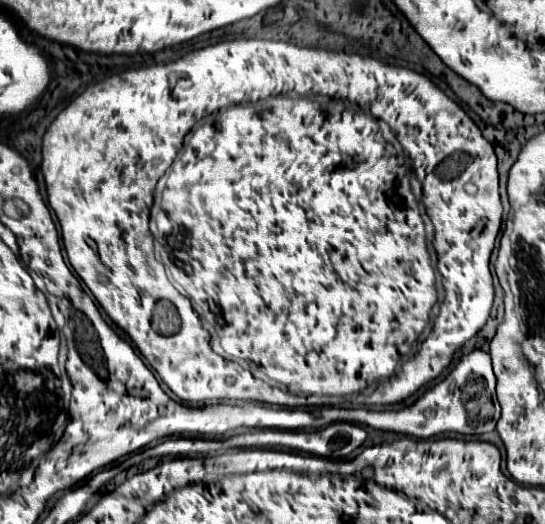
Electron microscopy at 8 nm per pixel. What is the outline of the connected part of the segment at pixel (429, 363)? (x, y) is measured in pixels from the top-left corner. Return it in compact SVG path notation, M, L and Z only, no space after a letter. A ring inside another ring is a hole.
M237 38L237 40L225 40L225 42L217 42L217 44L213 44L213 46L205 46L205 48L192 50L185 54L185 56L175 60L175 62L169 62L169 64L161 64L161 66L152 64L127 68L127 70L121 73L113 74L109 76L109 78L105 78L105 80L101 80L101 82L89 86L89 88L87 88L83 94L79 94L65 110L59 112L59 116L53 120L53 124L49 126L49 130L47 130L45 136L43 136L43 164L41 164L41 172L43 172L45 184L47 184L47 200L49 200L49 206L51 206L56 218L59 218L63 247L67 252L67 258L69 258L73 270L79 274L79 278L85 282L85 286L93 292L93 296L95 296L97 302L103 306L103 310L109 314L109 318L133 340L133 344L135 344L135 346L139 348L139 352L147 358L147 362L149 362L151 368L161 376L161 380L171 388L171 392L173 392L177 398L181 398L183 402L189 402L189 404L205 404L205 402L213 402L213 400L243 400L243 402L255 400L255 402L271 404L271 406L299 408L299 406L311 406L311 400L309 400L309 398L299 398L299 394L305 394L305 396L311 396L311 394L317 394L317 396L347 396L347 394L359 394L359 392L363 392L365 388L369 388L369 386L373 386L373 384L379 384L379 382L385 380L385 378L387 378L387 380L381 382L381 386L377 386L373 394L369 394L369 396L359 394L359 396L355 396L355 400L357 400L359 404L367 404L367 406L375 406L375 404L381 404L381 406L385 406L385 404L397 404L397 402L407 400L407 398L413 396L415 392L419 392L425 384L429 384L429 382L435 380L437 376L441 376L441 372L451 364L455 352L459 352L459 350L463 348L463 344L465 344L469 338L473 338L473 336L487 324L489 314L491 314L495 289L493 278L491 278L491 270L489 270L489 258L491 258L491 252L493 252L493 248L495 248L495 238L497 238L497 234L499 234L501 216L503 216L503 206L501 206L501 200L499 200L499 174L497 174L497 156L495 156L495 150L493 150L491 142L485 140L485 136L481 134L479 126L469 118L469 114L467 114L457 102L453 102L443 90L439 90L427 76L423 76L423 74L419 74L419 72L415 72L415 70L397 66L397 64L385 64L385 62L379 62L379 60L375 60L375 58L359 56L359 54L351 54L351 56L349 56L349 54L345 54L345 52L327 52L327 50L323 50L323 48L301 48L301 46L287 44L287 42L279 42L279 40L259 40L259 38L245 38L245 40L239 40L239 38ZM177 72L181 74L181 78L179 78L177 86L171 90L171 88L169 88L169 76L171 76L171 74L177 74ZM283 92L297 92L297 94L301 94L301 96L291 98L291 96L285 96ZM199 118L203 120L201 124L205 124L205 122L211 122L211 124L205 124L205 126L199 124L199 128L195 128L195 130L191 132L191 140L181 146L185 134L193 128L193 124L195 124ZM377 118L383 118L383 120L395 130L399 142L403 144L403 148L407 150L407 154L413 158L415 172L417 172L419 178L423 180L423 204L425 204L427 216L433 220L435 230L437 230L435 240L433 240L433 246L435 246L435 250L437 250L437 258L439 258L437 268L439 268L439 272L441 272L441 276L443 276L443 290L445 290L445 298L443 298L443 304L441 304L441 312L439 312L439 316L437 316L437 320L435 320L435 326L433 326L431 334L419 344L419 352L417 352L411 360L405 360L405 362L403 362L403 368L401 368L399 374L395 374L395 370L397 370L397 366L399 366L399 362L401 362L401 354L407 354L407 352L411 350L411 346L421 338L425 326L429 324L429 314L431 314L433 306L439 302L439 298L437 298L437 288L435 288L435 268L433 268L431 256L429 256L429 252L427 252L423 216L421 216L417 198L413 196L411 184L409 184L409 166L407 166L407 158L405 158L405 154L397 154L395 146L383 138L381 128L379 128L379 124L377 124ZM163 172L167 172L167 180L165 180L165 188L163 188L163 192L161 192L159 212L157 212L157 216L155 216L155 256L153 256L153 236L151 236L151 232L149 232L147 218L149 218L149 204L153 204L153 188L155 188L157 180L163 176ZM155 258L165 264L167 274L169 274L181 288L183 288L183 282L185 282L187 288L185 288L183 292L185 292L189 298L205 298L209 304L215 306L217 316L219 316L219 322L221 322L221 324L219 324L219 326L221 326L221 348L223 348L225 358L230 361L235 361L237 364L227 362L225 358L217 356L217 354L211 350L209 332L201 326L201 320L199 320L199 316L191 310L189 300L187 300L185 296L181 296L181 294L169 284L169 280L165 278L165 270L163 270L161 262L157 262ZM273 386L283 386L287 388L291 394L289 394L289 392L281 392L279 388L273 388Z

